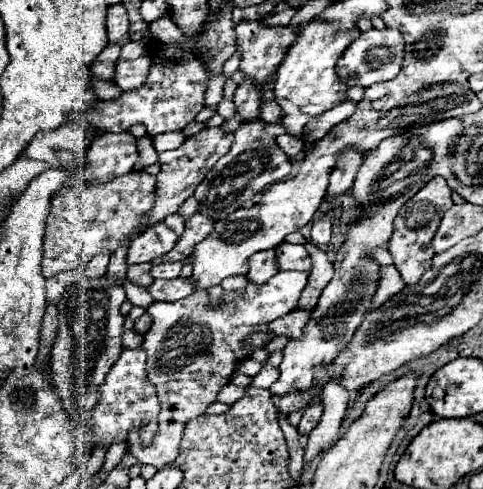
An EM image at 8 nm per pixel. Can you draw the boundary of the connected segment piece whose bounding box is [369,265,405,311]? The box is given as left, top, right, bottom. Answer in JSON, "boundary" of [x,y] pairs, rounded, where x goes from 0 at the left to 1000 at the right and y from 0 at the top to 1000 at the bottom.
{"boundary":[[[789,542],[785,546],[785,575],[781,575],[781,595],[768,607],[768,632],[776,636],[789,628],[797,616],[805,616],[814,603],[822,603],[839,579],[830,579],[830,562],[814,542]]]}

